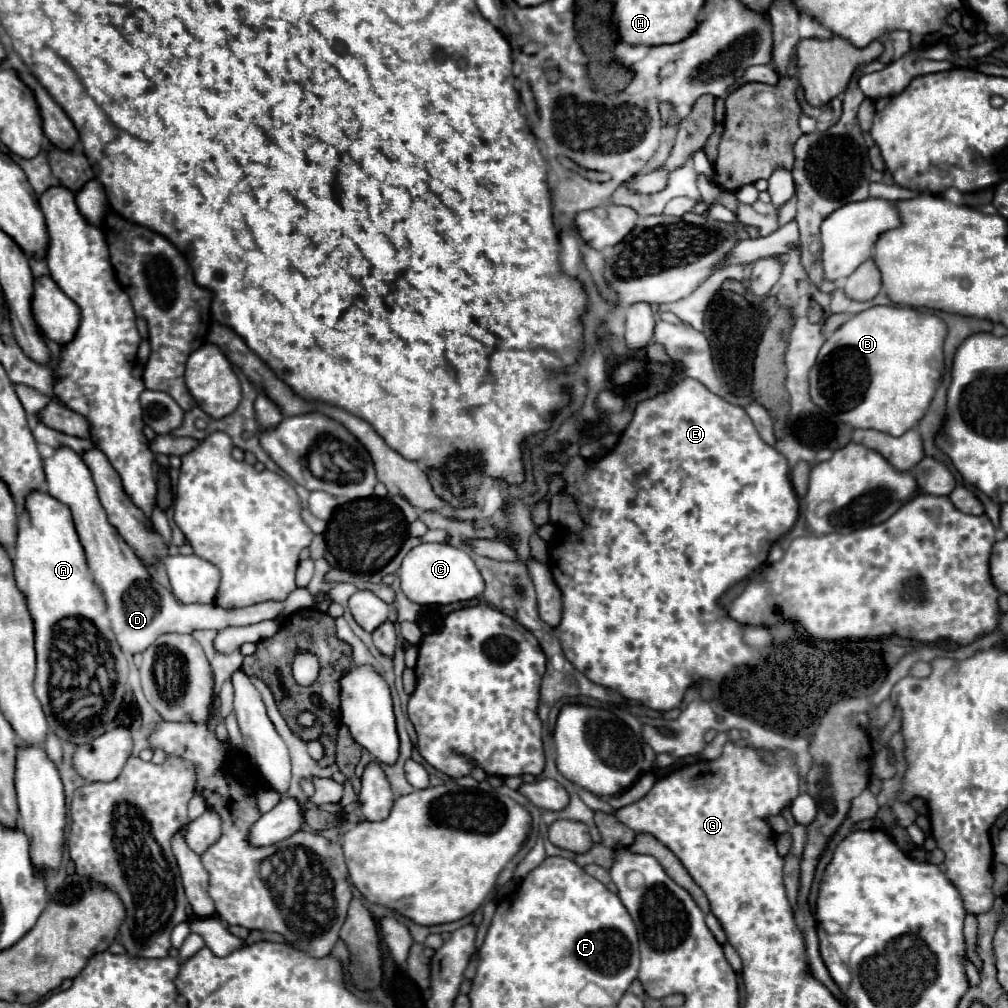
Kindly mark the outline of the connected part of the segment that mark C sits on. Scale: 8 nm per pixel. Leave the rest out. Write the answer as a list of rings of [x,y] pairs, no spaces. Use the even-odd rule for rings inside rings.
[[[420,543],[402,561],[398,569],[404,595],[418,605],[446,605],[454,601],[468,601],[480,597],[484,579],[470,555],[448,543]]]

